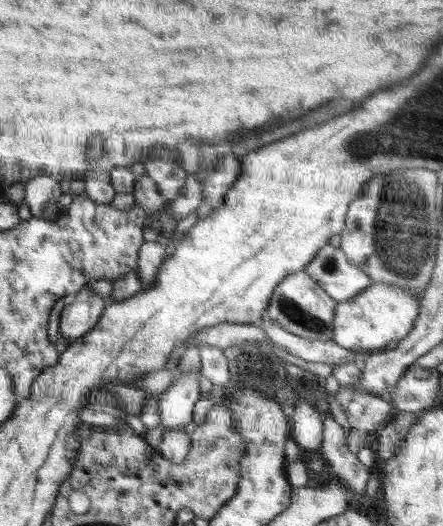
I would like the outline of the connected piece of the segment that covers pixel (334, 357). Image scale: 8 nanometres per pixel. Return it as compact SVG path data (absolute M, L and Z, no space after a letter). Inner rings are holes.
M259 320L258 324L261 325L261 329L265 331L267 339L283 351L299 357L303 359L303 361L333 363L337 364L337 366L339 366L339 364L353 362L355 351L339 347L339 345L333 341L313 342L303 339L297 335L293 335L293 333L285 332L281 326L275 324L272 320L264 324Z

